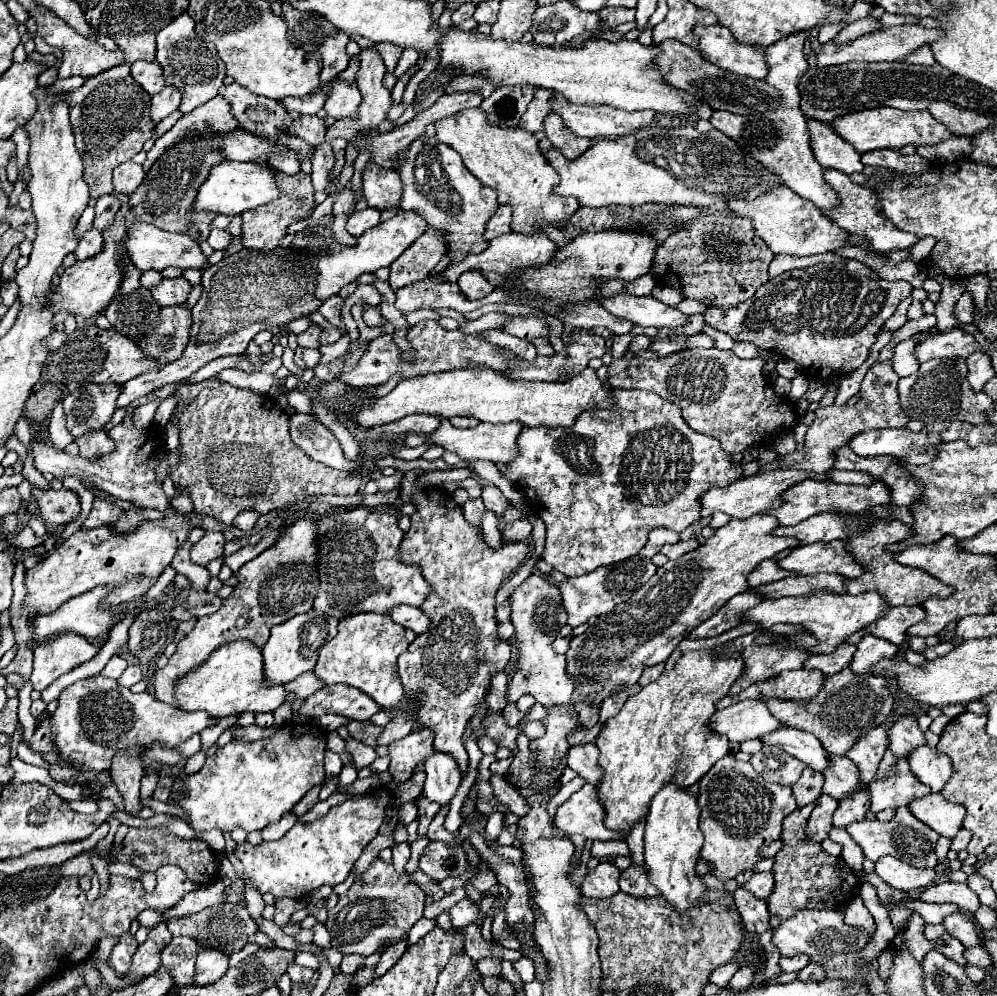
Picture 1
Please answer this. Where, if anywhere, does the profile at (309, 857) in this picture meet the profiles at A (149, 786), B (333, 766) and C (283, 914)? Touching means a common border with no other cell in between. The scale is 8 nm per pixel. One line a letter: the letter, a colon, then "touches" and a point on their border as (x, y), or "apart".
A: apart
B: apart
C: touches (291, 898)

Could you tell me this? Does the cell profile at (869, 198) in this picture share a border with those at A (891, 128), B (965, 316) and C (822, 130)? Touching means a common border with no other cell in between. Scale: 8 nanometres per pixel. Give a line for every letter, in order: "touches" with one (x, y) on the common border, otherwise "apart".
A: apart
B: apart
C: touches (837, 171)

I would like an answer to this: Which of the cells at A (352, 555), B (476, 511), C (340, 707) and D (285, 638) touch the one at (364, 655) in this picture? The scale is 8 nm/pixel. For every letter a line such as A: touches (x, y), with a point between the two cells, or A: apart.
A: touches (365, 611)
B: apart
C: touches (357, 689)
D: touches (318, 653)

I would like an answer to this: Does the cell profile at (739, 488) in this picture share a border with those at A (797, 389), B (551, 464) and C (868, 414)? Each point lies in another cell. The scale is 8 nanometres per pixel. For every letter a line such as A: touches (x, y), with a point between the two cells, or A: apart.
A: apart
B: touches (710, 489)
C: touches (803, 470)

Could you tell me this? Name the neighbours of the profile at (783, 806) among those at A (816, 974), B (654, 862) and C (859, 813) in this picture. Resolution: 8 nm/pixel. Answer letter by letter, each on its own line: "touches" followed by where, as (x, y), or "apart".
A: apart
B: touches (699, 827)
C: apart

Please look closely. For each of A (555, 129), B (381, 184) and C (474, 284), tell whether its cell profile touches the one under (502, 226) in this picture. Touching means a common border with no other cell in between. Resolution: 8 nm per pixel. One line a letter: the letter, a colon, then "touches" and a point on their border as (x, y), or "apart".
A: apart
B: apart
C: apart

